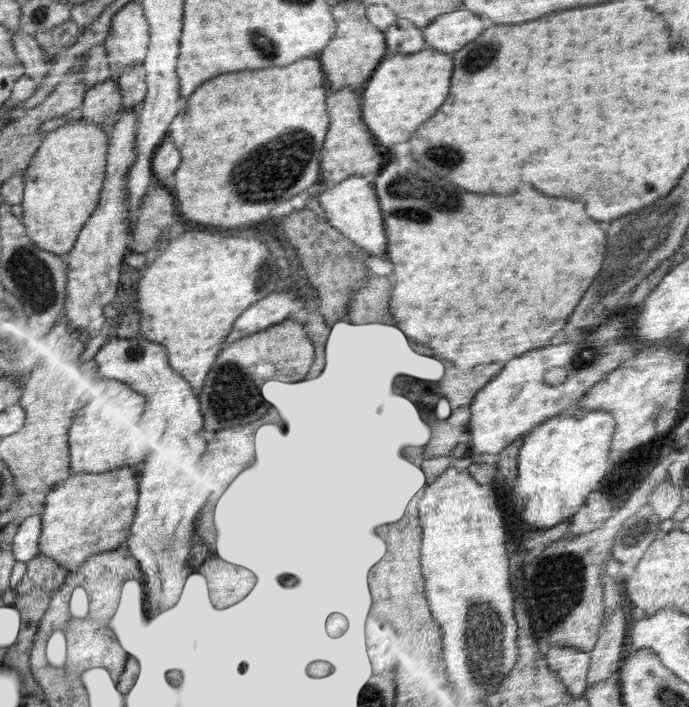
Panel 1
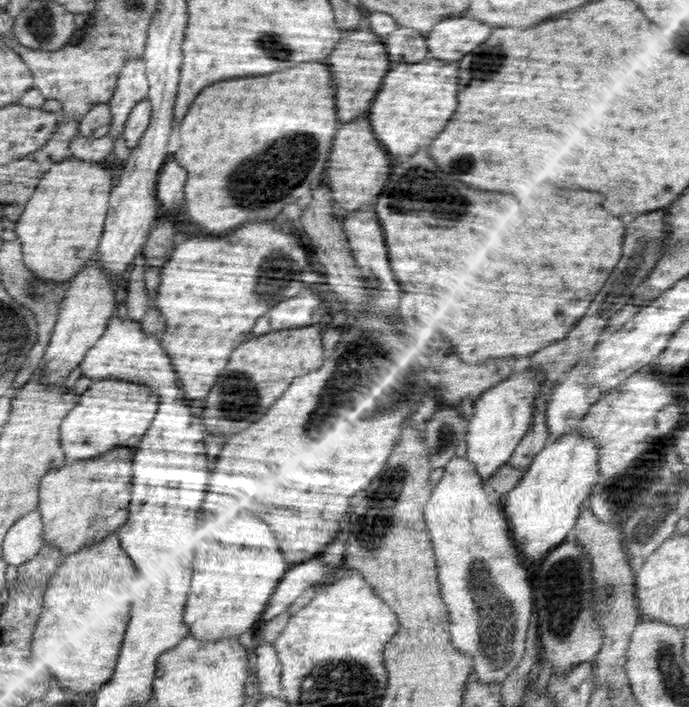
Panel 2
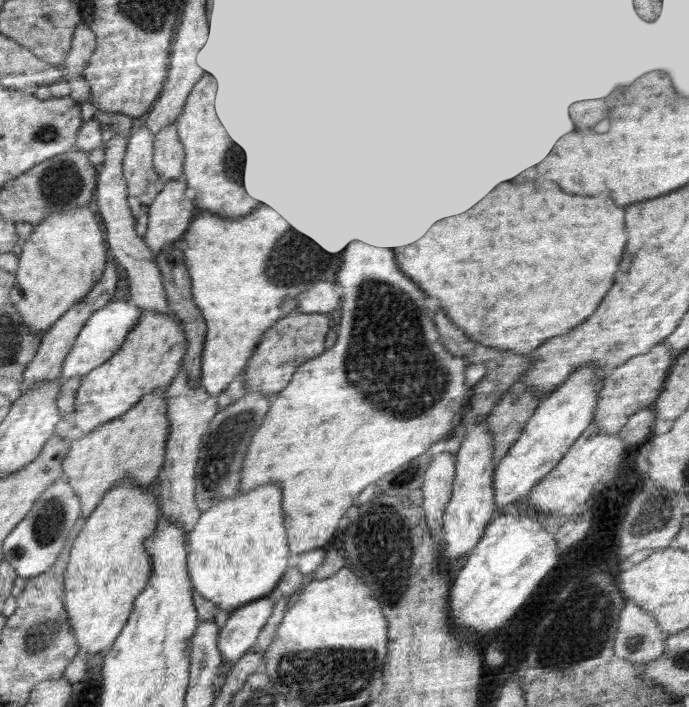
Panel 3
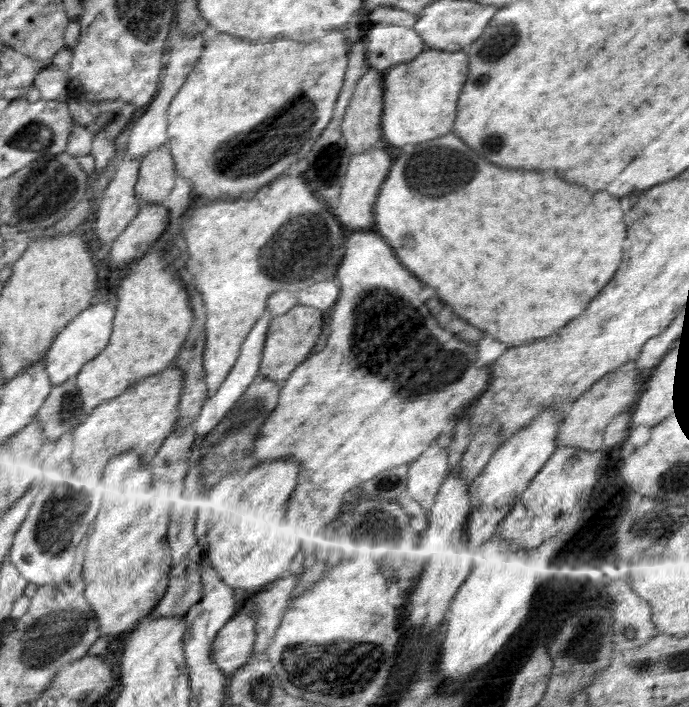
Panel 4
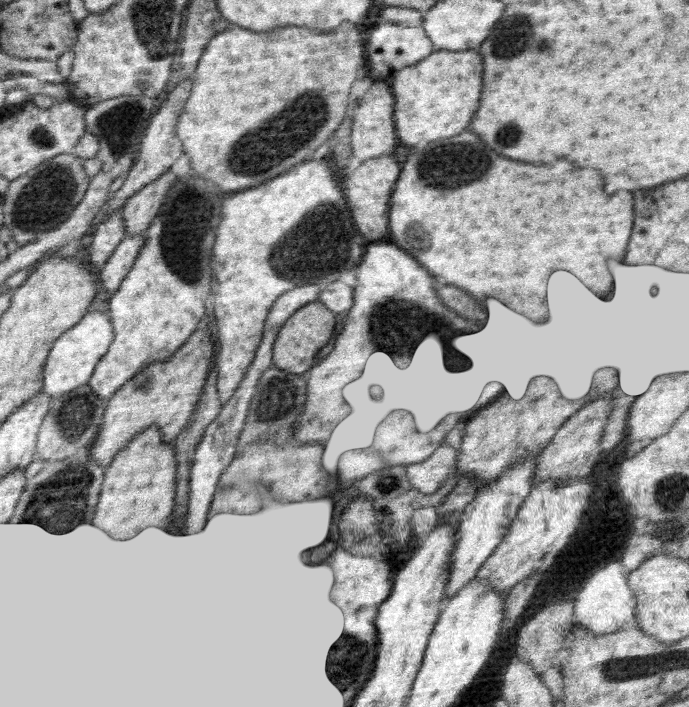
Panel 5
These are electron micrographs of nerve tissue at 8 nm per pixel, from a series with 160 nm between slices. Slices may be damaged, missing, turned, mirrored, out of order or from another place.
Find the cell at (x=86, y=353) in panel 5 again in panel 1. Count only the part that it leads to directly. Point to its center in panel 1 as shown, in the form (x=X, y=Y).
(x=177, y=480)

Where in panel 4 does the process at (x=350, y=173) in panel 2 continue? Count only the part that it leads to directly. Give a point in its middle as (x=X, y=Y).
(x=366, y=174)

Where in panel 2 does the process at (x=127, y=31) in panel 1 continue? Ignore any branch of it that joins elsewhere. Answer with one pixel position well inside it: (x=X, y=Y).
(x=134, y=85)

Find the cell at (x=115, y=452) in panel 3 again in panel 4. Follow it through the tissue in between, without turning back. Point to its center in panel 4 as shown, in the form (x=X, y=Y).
(x=141, y=420)

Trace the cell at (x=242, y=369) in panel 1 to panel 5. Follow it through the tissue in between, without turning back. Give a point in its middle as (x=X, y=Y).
(x=304, y=335)

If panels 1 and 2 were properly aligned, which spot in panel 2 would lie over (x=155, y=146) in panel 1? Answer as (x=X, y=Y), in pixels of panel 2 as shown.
(x=157, y=155)

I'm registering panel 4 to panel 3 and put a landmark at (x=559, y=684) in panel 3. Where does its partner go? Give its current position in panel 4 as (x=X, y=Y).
(x=567, y=685)

